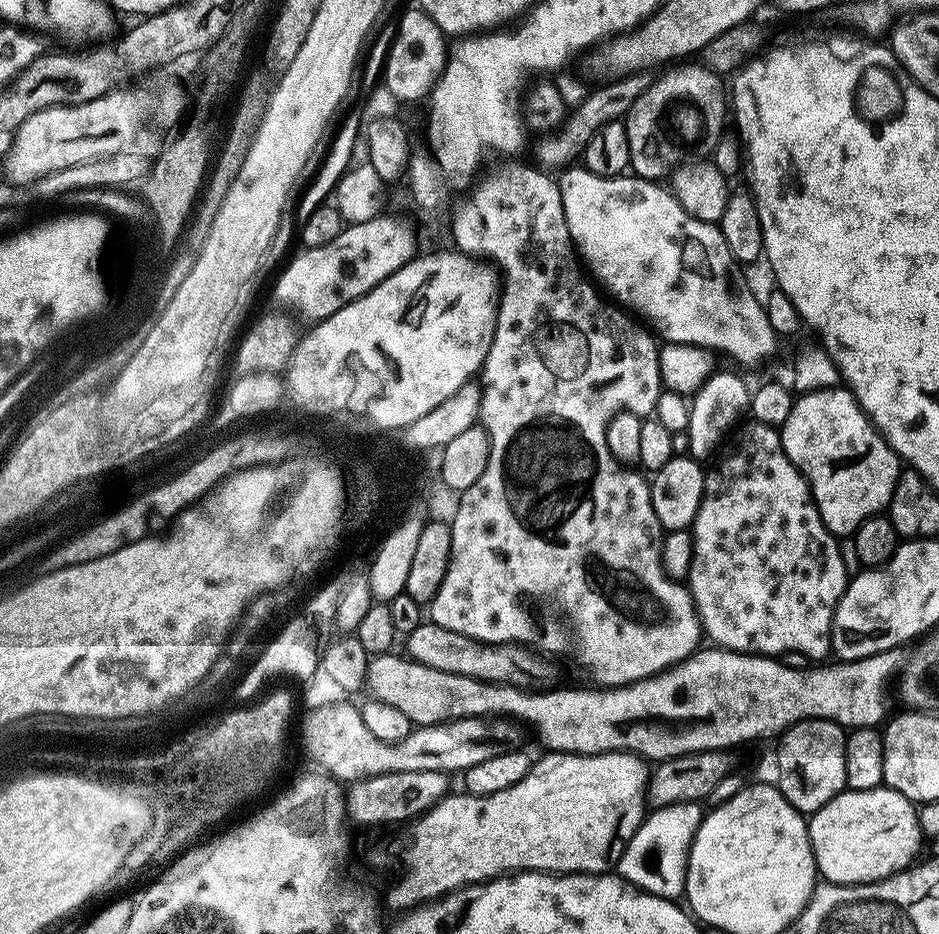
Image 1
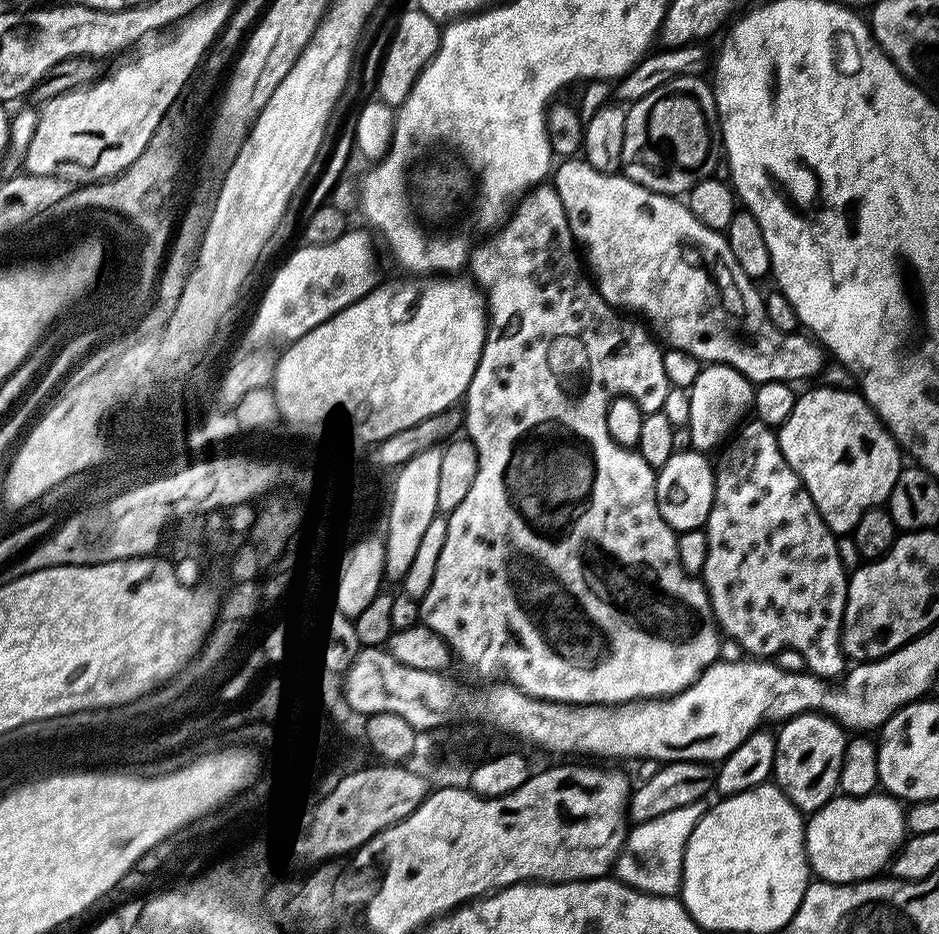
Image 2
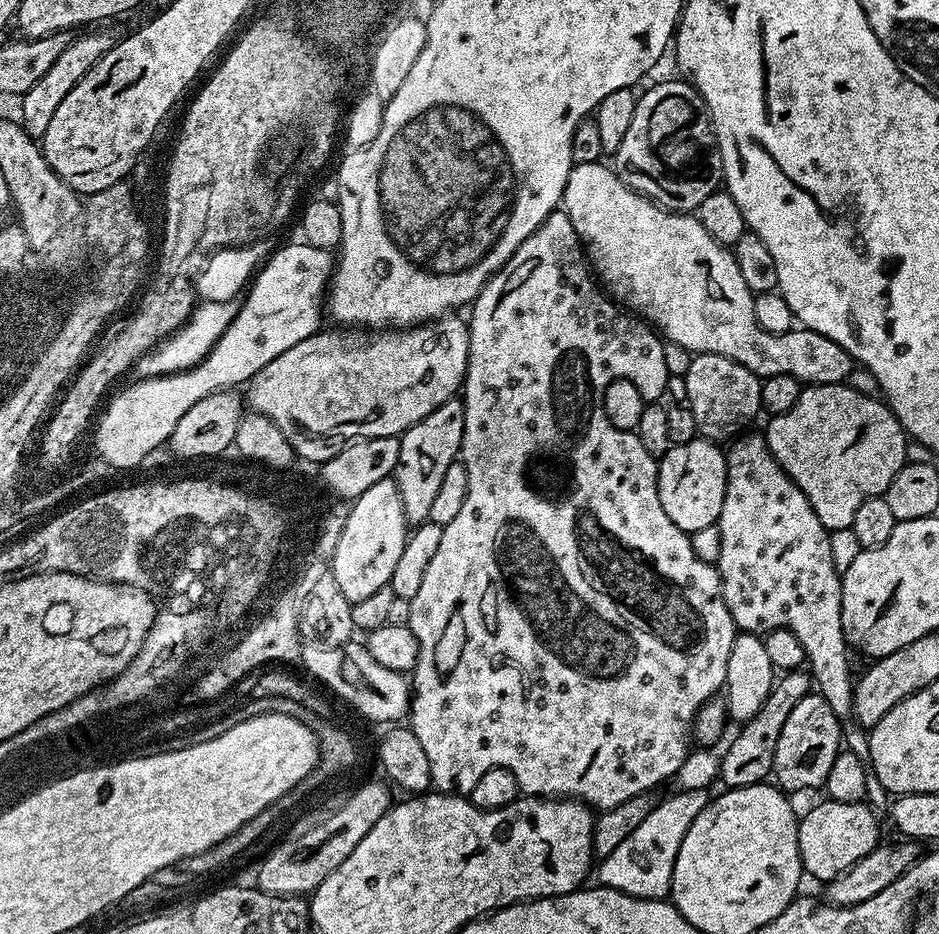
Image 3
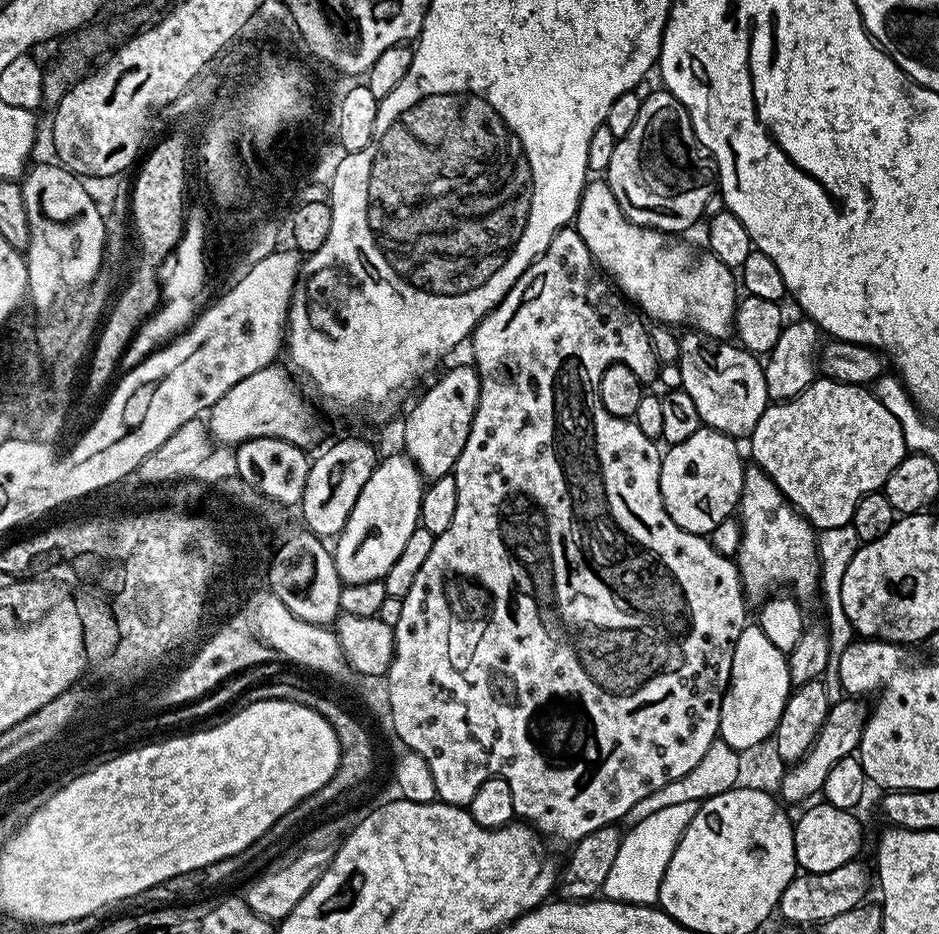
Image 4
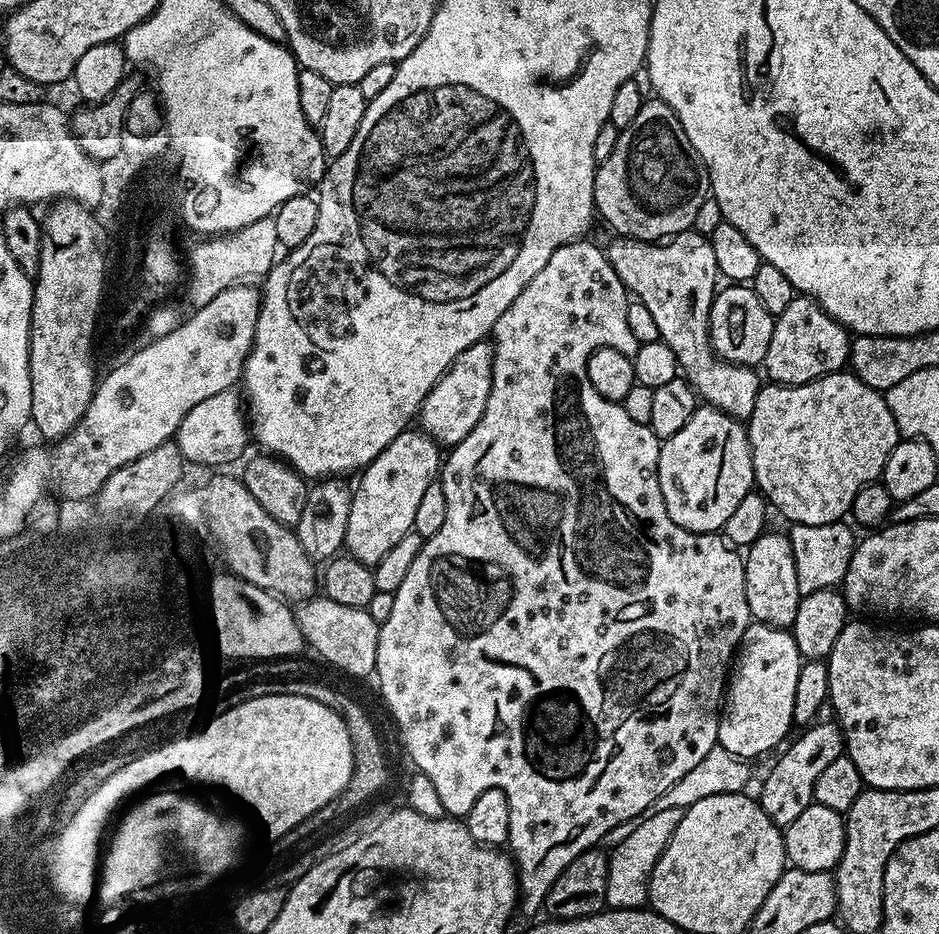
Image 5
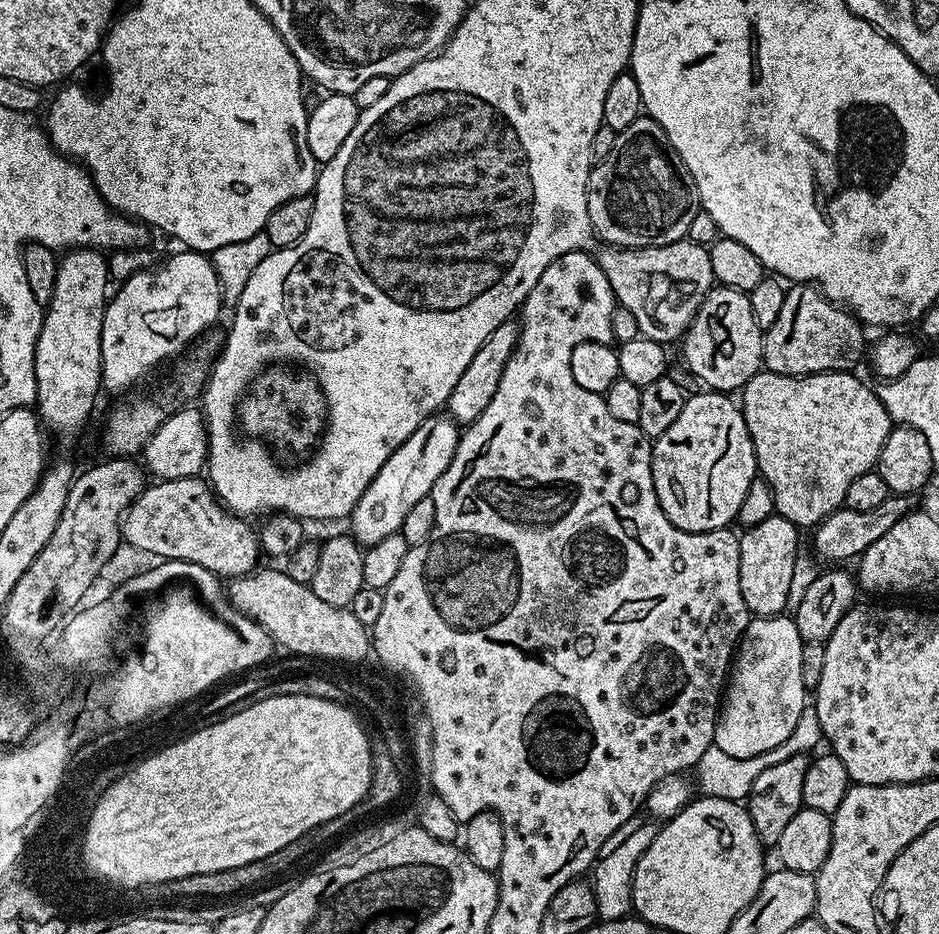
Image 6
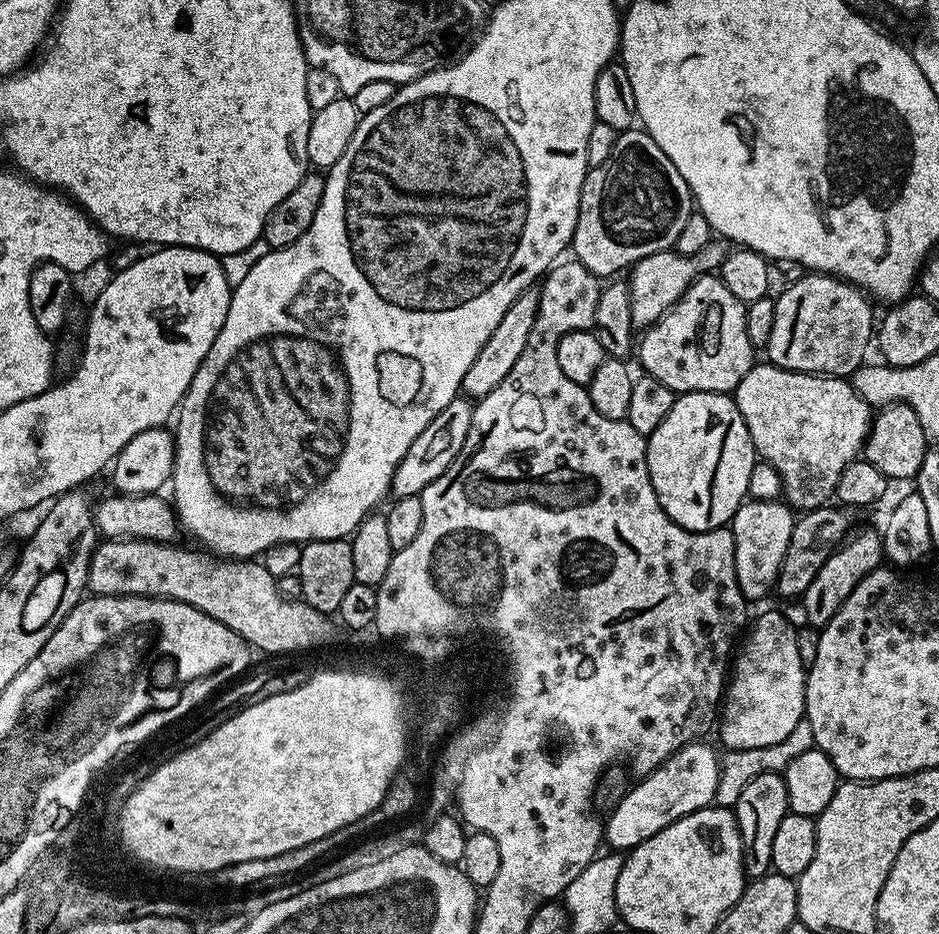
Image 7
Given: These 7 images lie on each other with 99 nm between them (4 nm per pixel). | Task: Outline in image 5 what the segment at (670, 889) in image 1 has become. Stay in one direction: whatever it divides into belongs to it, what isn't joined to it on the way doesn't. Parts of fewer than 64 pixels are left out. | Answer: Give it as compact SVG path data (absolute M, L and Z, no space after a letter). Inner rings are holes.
M683 808L662 810L645 820L637 819L633 832L623 842L611 849L608 857L608 881L606 882L606 905L608 908L642 908L648 904L650 874L662 858L678 822L684 817Z

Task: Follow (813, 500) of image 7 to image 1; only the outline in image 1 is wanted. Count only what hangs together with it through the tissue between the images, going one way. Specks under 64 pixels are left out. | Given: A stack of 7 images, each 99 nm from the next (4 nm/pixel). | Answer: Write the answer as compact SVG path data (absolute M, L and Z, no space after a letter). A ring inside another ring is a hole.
M828 394L819 397L820 416L812 413L810 405L797 403L794 415L783 424L779 433L788 456L796 461L808 481L822 522L833 536L843 538L851 537L862 522L881 515L884 507L887 509L891 505L892 495L896 493L896 485L901 479L902 461L876 427L861 419L859 407L852 406L848 416L861 421L854 421L849 428L836 424L832 417L836 408L830 397Z

